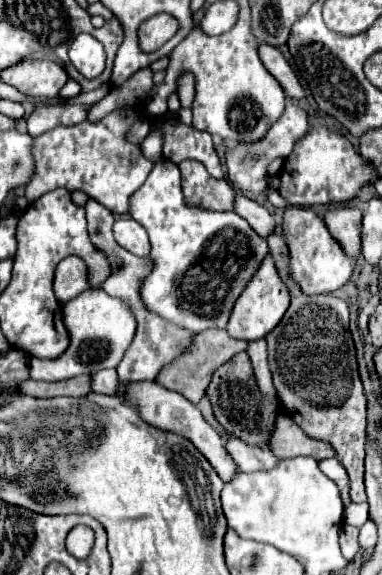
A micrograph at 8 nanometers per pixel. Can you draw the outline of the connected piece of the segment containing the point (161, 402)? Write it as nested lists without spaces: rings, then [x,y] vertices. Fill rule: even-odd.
[[[140,382],[140,384],[130,384],[130,390],[128,390],[128,398],[130,402],[134,402],[140,410],[140,416],[148,422],[148,424],[154,424],[156,428],[162,428],[162,430],[168,430],[168,432],[176,432],[184,438],[188,438],[202,454],[204,458],[214,466],[214,470],[218,472],[218,476],[224,480],[224,482],[230,482],[238,468],[234,464],[234,460],[230,460],[230,454],[226,452],[226,440],[202,418],[200,410],[196,408],[196,404],[188,402],[184,396],[180,396],[178,392],[172,392],[156,382]]]

